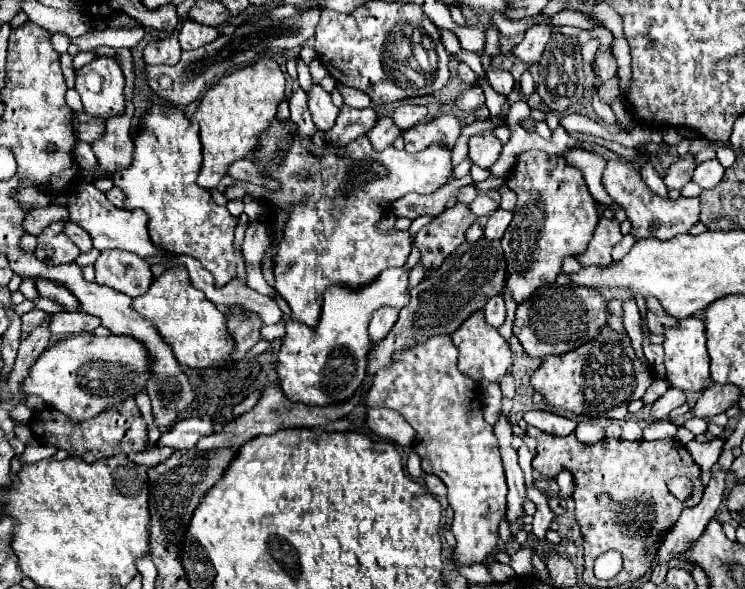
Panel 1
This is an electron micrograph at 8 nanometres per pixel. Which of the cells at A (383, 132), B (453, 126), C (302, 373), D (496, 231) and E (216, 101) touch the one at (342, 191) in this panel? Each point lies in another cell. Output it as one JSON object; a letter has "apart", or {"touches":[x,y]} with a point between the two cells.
{"A":{"touches":[373,146]},"B":{"touches":[427,147]},"C":{"touches":[348,286]},"D":"apart","E":{"touches":[258,135]}}

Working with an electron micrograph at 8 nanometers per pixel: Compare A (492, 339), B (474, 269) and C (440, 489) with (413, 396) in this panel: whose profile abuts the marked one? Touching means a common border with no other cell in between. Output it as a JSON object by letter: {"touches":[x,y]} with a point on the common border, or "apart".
{"A":{"touches":[456,363]},"B":{"touches":[410,350]},"C":{"touches":[441,480]}}

